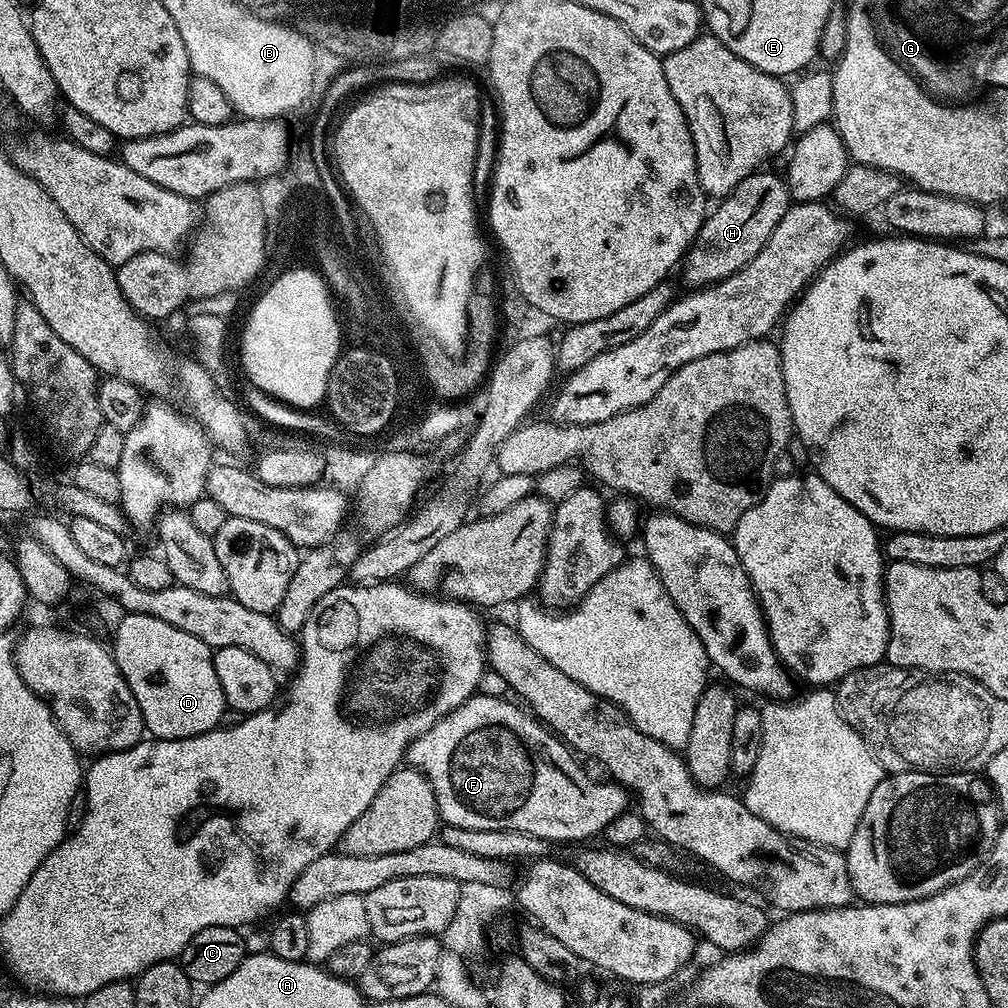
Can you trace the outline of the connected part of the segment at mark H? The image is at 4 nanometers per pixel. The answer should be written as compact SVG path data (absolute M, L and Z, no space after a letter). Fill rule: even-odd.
M757 170L750 173L729 196L723 197L716 209L709 211L704 217L704 225L698 230L691 248L686 253L684 280L693 289L717 284L733 276L742 266L746 266L762 246L774 234L774 226L782 222L782 214L786 214L790 197L788 181L783 175L775 176L768 170Z

